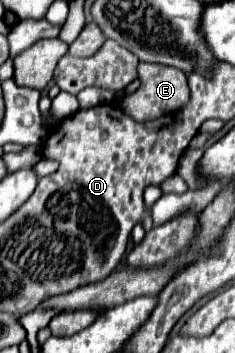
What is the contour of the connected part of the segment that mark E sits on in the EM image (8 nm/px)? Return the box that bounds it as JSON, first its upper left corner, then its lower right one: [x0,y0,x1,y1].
[122,63,188,121]

